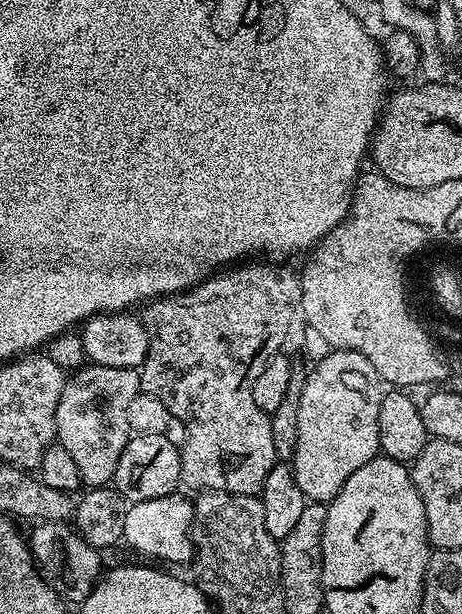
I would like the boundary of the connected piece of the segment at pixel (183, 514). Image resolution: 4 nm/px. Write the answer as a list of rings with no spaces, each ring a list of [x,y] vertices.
[[[175,491],[160,499],[133,502],[124,515],[125,544],[130,544],[138,553],[146,557],[155,557],[155,562],[186,561],[193,562],[194,547],[194,501],[181,497],[181,492]]]

